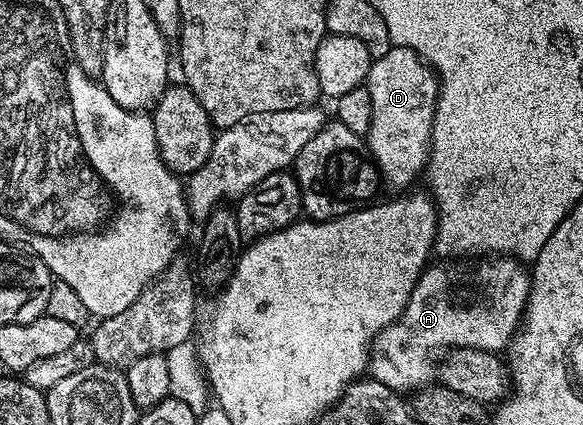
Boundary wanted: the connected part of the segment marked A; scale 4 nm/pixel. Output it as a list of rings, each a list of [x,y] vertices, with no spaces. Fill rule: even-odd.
[[[515,257],[489,259],[489,262],[433,261],[425,265],[404,311],[372,339],[367,373],[394,391],[415,392],[437,377],[438,359],[447,351],[456,348],[503,351],[522,321],[532,279],[525,263]]]

